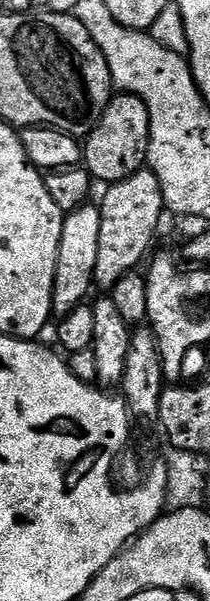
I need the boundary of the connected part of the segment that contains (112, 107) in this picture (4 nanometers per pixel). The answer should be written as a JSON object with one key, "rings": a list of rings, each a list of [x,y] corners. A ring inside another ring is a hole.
{"rings":[[[115,93],[104,108],[100,120],[84,139],[84,168],[90,173],[95,183],[113,184],[120,180],[128,180],[135,172],[147,165],[146,153],[150,147],[150,117],[144,100],[135,94]]]}

